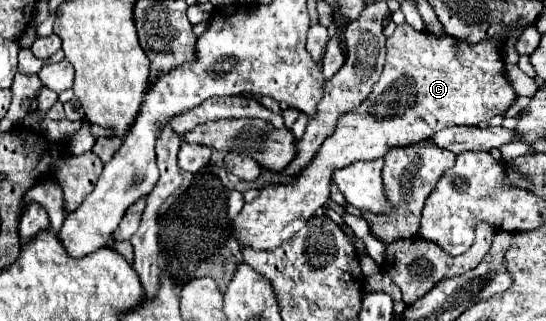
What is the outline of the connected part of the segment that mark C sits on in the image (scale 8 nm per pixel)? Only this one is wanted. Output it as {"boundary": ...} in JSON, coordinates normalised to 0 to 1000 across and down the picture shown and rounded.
{"boundary":[[[744,69],[733,75],[707,125],[707,199],[674,305],[619,368],[612,411],[542,555],[527,573],[491,573],[465,629],[447,636],[429,685],[440,760],[502,779],[531,748],[601,629],[612,530],[656,498],[703,492],[714,461],[769,442],[821,393],[890,386],[908,355],[923,355],[941,312],[945,293],[923,237],[908,131],[846,131],[846,156],[832,162],[828,118],[799,118],[788,100],[762,100]]]}

